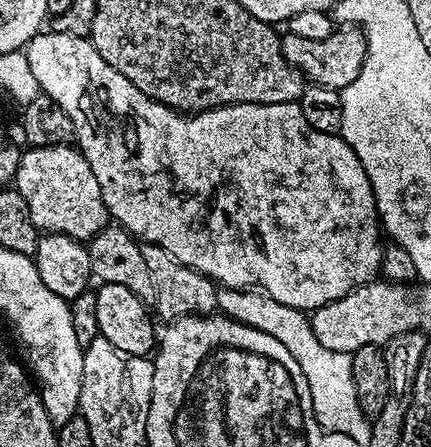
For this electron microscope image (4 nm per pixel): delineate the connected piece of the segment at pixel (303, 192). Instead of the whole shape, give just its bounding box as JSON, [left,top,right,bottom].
[23,30,383,310]

